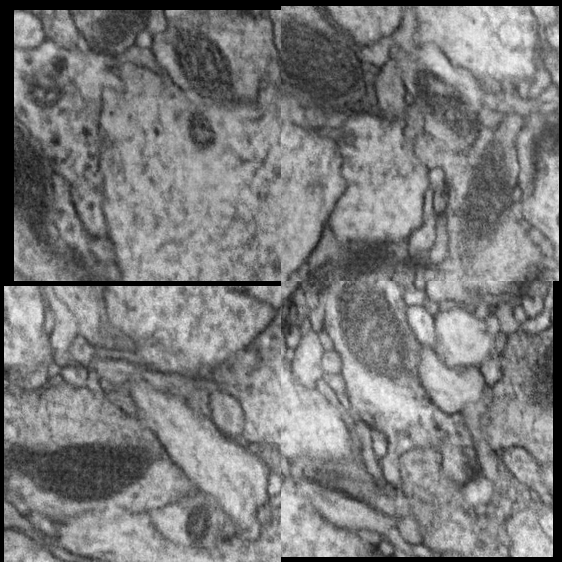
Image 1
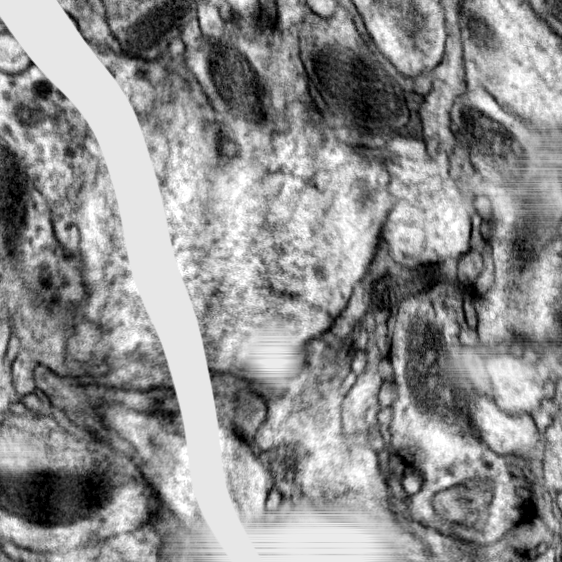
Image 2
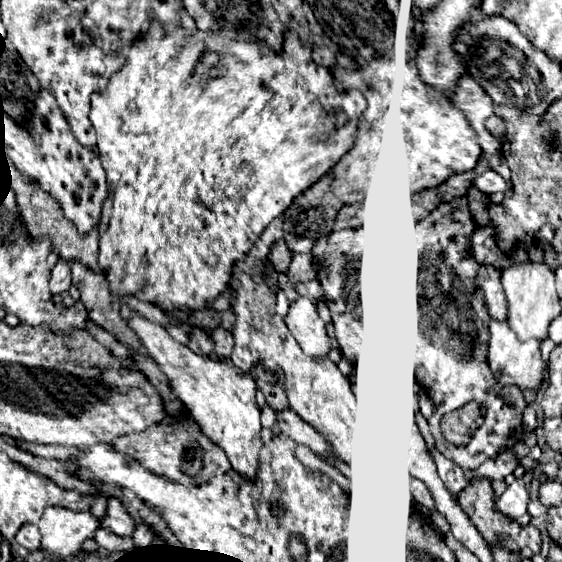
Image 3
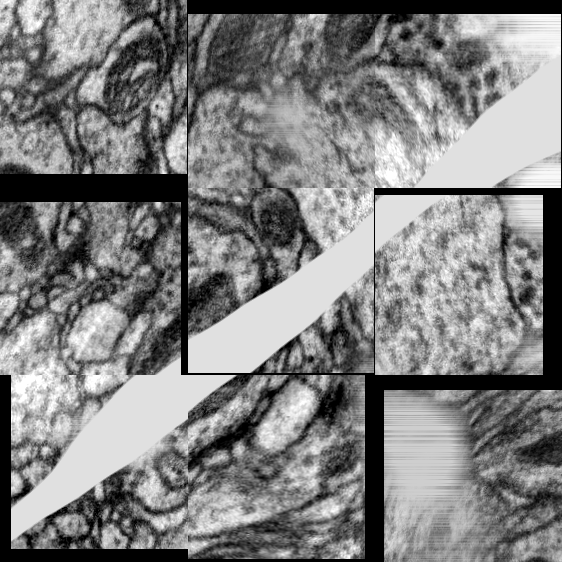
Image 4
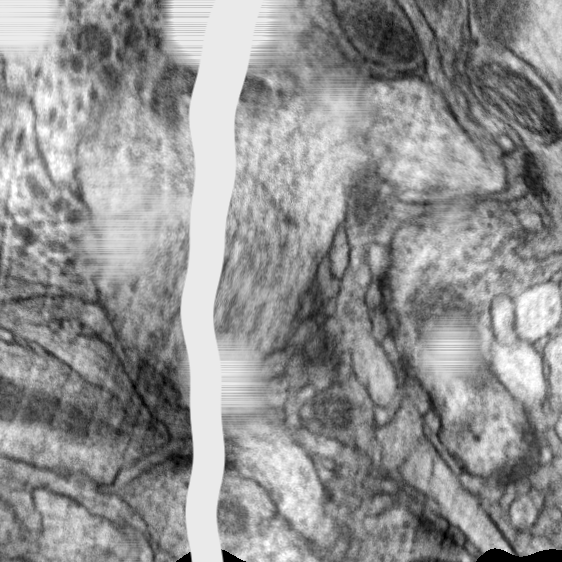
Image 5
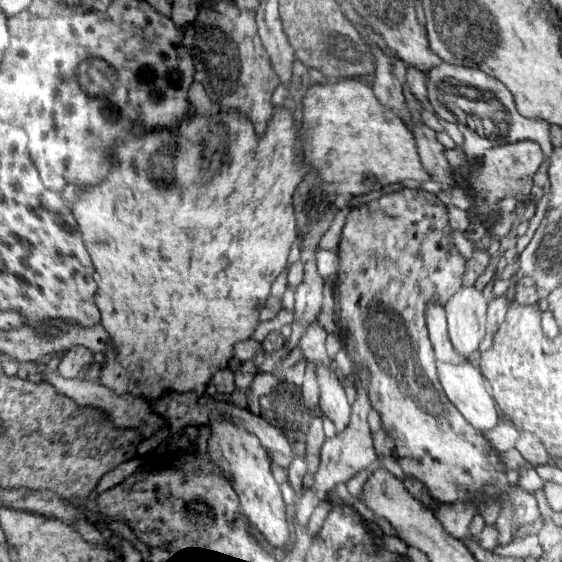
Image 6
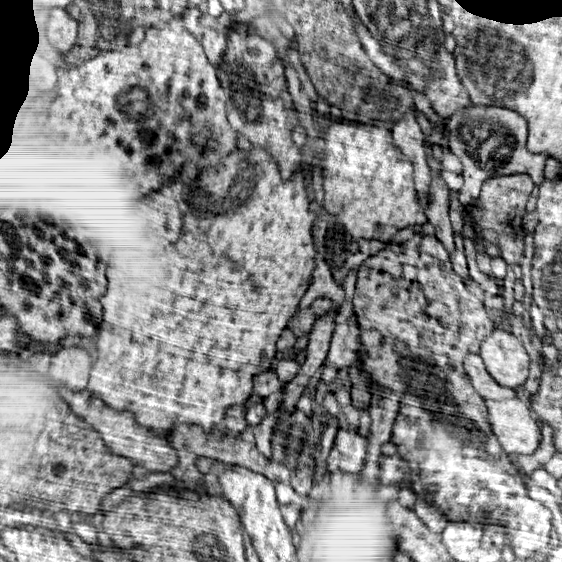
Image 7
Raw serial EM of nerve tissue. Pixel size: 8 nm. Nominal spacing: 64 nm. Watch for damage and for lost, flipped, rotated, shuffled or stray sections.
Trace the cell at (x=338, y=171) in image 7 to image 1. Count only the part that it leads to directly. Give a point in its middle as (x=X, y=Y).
(x=386, y=185)

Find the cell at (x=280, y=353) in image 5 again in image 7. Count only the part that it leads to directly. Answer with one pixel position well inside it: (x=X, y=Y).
(x=266, y=384)

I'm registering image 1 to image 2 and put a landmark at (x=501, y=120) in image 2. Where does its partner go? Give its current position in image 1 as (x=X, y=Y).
(x=455, y=83)

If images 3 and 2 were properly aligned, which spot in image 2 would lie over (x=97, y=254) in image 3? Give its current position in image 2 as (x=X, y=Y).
(x=62, y=357)

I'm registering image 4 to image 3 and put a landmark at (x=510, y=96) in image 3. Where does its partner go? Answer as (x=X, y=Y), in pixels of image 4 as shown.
(x=138, y=95)

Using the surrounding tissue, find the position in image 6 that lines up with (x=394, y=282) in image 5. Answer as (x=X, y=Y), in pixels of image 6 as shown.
(x=343, y=288)

